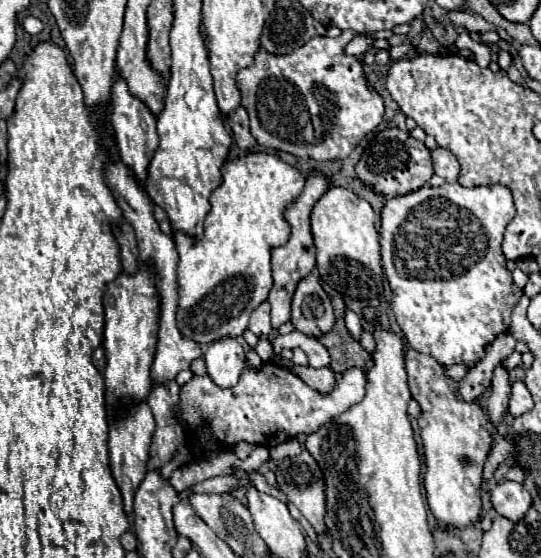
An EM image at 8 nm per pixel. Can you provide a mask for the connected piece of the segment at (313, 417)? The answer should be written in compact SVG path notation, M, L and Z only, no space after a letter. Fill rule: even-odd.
M264 364L258 370L246 368L238 384L232 388L214 386L214 382L210 382L210 376L194 376L180 390L180 416L188 422L188 430L192 432L198 426L202 428L208 424L214 438L222 446L248 442L272 448L288 442L290 438L296 438L298 434L316 432L320 426L328 424L332 418L358 404L366 394L362 386L362 372L366 386L366 370L350 368L338 378L336 388L328 396L318 394L296 374L276 364Z

